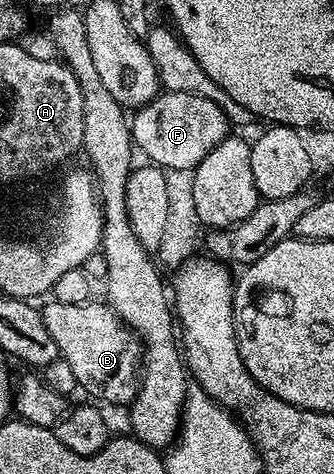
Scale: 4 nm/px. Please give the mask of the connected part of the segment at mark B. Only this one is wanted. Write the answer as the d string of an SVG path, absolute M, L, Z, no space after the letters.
M94 300L85 302L76 311L77 327L69 326L74 307L52 304L43 310L43 321L57 341L57 349L75 368L75 376L82 383L101 386L101 394L109 402L128 407L137 397L139 367L143 362L143 342L108 305Z

